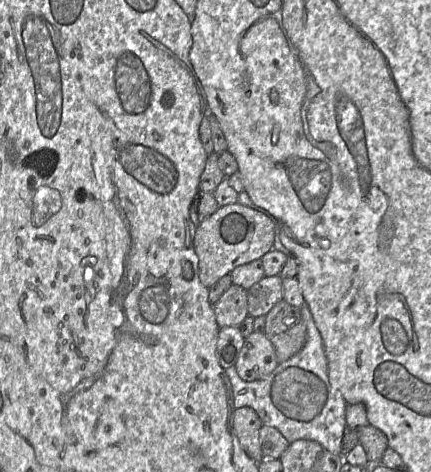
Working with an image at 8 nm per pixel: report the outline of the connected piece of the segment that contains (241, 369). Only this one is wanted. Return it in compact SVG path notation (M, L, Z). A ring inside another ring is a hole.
M251 333L245 338L235 368L247 382L268 377L279 365L274 346L264 333Z

